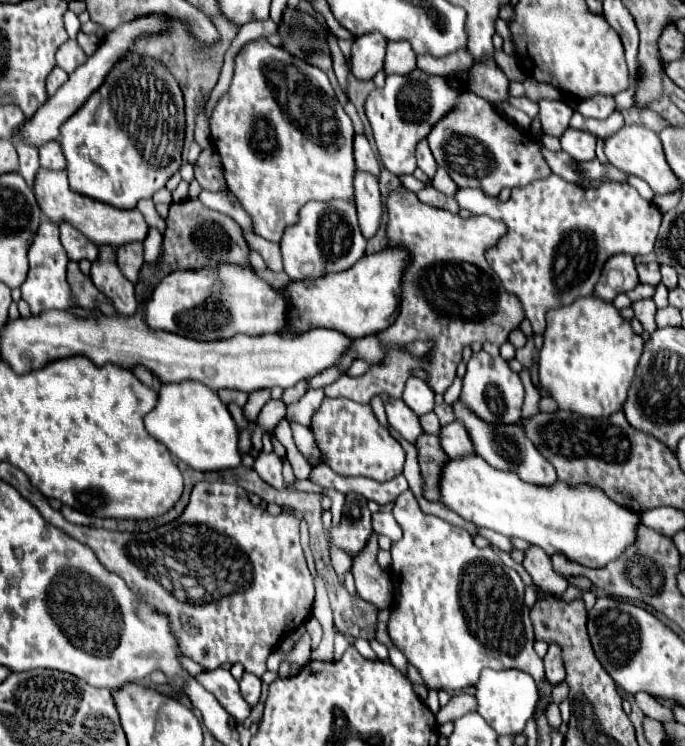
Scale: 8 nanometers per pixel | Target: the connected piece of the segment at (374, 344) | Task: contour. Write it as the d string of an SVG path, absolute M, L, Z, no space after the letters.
M368 335L364 339L356 339L350 353L342 357L338 371L346 373L346 369L352 365L354 359L364 359L368 363L380 363L384 357L384 349L380 345L380 339L376 335Z

